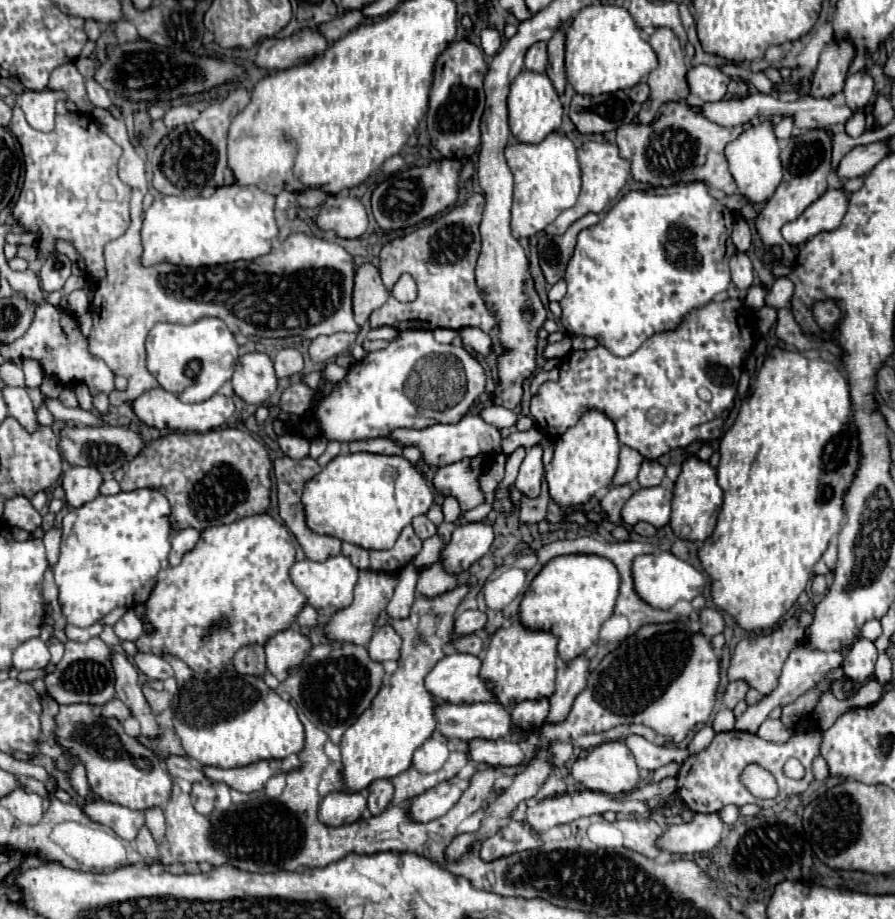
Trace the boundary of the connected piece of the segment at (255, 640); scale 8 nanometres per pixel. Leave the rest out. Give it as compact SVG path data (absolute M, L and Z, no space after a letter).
M256 514L256 516L250 516L250 518L242 518L234 524L224 524L224 526L214 526L214 528L206 528L200 536L200 542L196 544L194 550L190 550L182 562L174 568L166 568L162 572L158 572L156 576L156 586L146 602L146 610L144 610L144 622L146 622L146 632L136 640L136 648L138 652L148 652L148 654L156 654L156 656L164 656L164 654L170 654L170 656L176 656L180 658L182 662L186 662L194 672L208 672L212 668L218 668L222 672L230 672L234 670L234 654L238 652L238 648L246 646L246 644L266 644L266 640L270 640L272 636L276 636L278 632L284 632L286 628L294 628L296 622L298 622L298 614L302 612L302 608L308 604L306 596L292 584L290 580L290 566L294 564L294 544L292 544L292 536L288 532L288 528L280 522L276 522L272 516L268 514Z

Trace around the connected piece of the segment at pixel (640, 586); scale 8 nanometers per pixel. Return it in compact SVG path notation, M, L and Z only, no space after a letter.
M654 552L654 554L644 554L634 560L634 586L636 592L654 608L668 610L674 606L678 600L694 600L698 594L704 592L706 578L702 572L698 572L692 564L676 558L670 552Z

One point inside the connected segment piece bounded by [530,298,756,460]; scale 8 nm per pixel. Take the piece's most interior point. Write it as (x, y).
(652, 397)

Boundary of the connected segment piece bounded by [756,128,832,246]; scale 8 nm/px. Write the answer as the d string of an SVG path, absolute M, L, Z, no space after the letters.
M820 128L796 134L782 148L780 160L784 170L782 182L776 188L774 196L766 202L766 208L758 214L758 220L756 220L756 228L758 228L758 234L762 236L764 246L784 244L780 228L786 222L796 220L812 202L816 202L826 192L826 178L832 170L832 134Z

